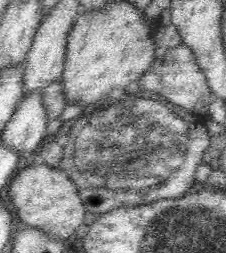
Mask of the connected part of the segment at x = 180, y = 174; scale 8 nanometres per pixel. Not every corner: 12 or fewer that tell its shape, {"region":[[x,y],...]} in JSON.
{"region":[[134,94],[79,116],[59,167],[85,211],[187,194],[202,115]]}

